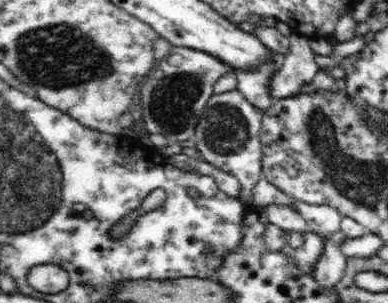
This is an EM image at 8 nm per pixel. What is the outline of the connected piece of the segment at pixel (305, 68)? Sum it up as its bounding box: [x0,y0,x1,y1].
[270,34,319,99]

